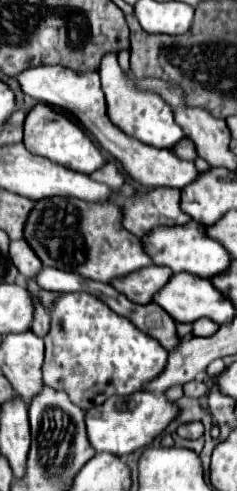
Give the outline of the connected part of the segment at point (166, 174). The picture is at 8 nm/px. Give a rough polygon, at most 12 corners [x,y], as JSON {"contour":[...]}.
{"contour":[[38,66],[22,92],[74,114],[142,186],[184,188],[198,170],[122,134],[98,72]]}

